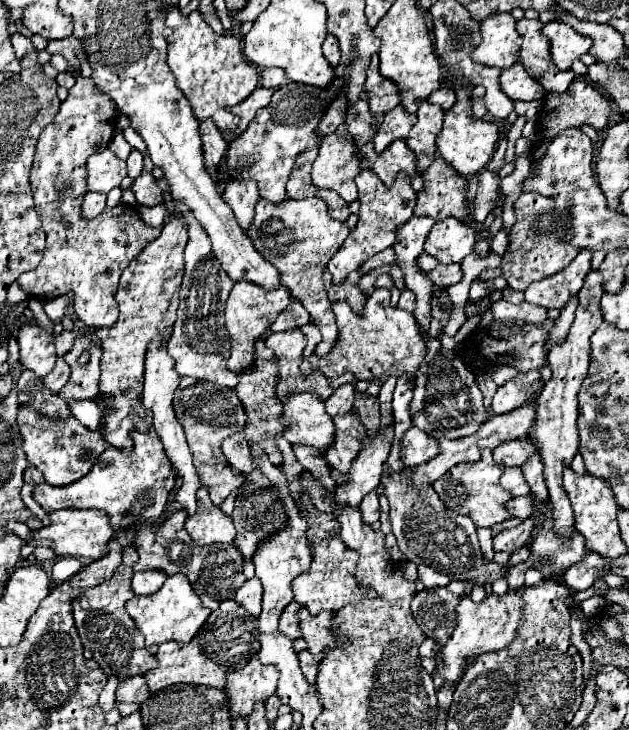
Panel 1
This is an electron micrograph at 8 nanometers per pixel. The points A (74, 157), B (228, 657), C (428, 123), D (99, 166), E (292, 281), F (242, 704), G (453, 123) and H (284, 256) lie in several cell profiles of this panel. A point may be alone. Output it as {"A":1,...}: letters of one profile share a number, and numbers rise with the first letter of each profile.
{"A":1,"B":2,"C":3,"D":4,"E":5,"F":6,"G":7,"H":5}

